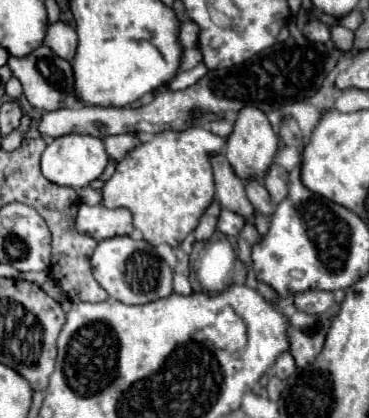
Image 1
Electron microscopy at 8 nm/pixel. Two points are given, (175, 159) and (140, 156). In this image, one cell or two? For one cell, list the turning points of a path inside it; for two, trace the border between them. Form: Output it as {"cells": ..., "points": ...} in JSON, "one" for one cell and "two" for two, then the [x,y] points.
{"cells":"one","points":[[172,168],[155,161]]}

